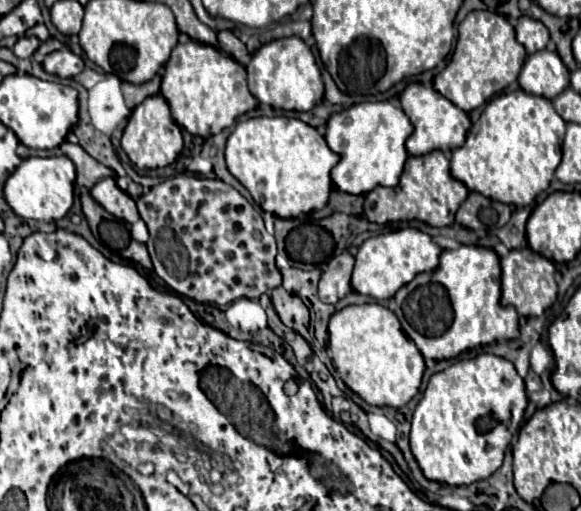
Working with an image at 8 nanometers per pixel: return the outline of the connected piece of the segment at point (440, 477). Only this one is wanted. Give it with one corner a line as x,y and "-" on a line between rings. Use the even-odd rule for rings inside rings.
482,353
474,359
456,361
448,369
434,373
428,381
426,391
422,393
420,403
416,405
416,411
412,417
412,431
410,431
410,447
412,447
412,453
414,453
422,473
428,479
446,483
446,485
470,485
474,481
490,477
502,465
504,451
512,439
514,426
521,426
527,406
528,395
526,395
524,381
516,373
514,365
504,357
-
480,417
488,417
482,421
484,427
490,427
488,433
478,433
476,421

